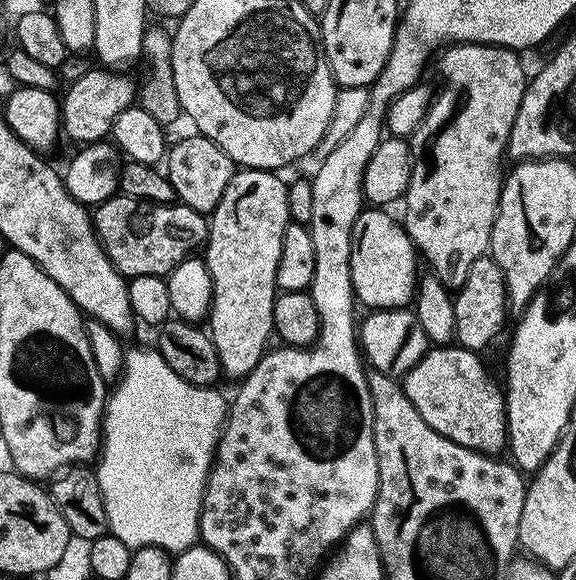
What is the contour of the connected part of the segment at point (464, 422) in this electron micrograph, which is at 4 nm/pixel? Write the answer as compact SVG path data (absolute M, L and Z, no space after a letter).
M461 346L431 347L426 357L404 378L412 406L420 410L424 422L444 438L478 452L501 457L507 451L510 429L506 422L506 393L490 377L483 357Z

